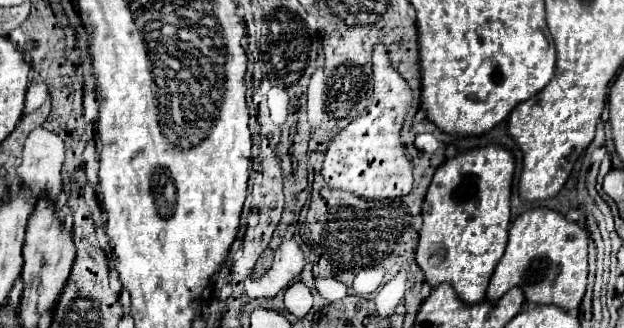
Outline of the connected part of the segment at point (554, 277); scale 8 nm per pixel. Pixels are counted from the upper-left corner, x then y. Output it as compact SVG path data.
M534 208L518 216L510 226L510 238L488 286L486 298L496 302L512 286L520 286L532 304L554 304L566 312L580 306L588 276L588 234L562 214L548 208Z

